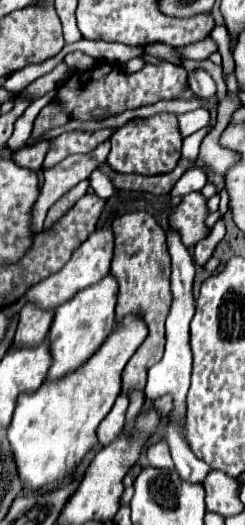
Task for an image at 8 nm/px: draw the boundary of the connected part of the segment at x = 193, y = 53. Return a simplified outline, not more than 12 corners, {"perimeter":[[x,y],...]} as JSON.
{"perimeter":[[212,38],[178,48],[188,60],[202,62],[218,52]]}

